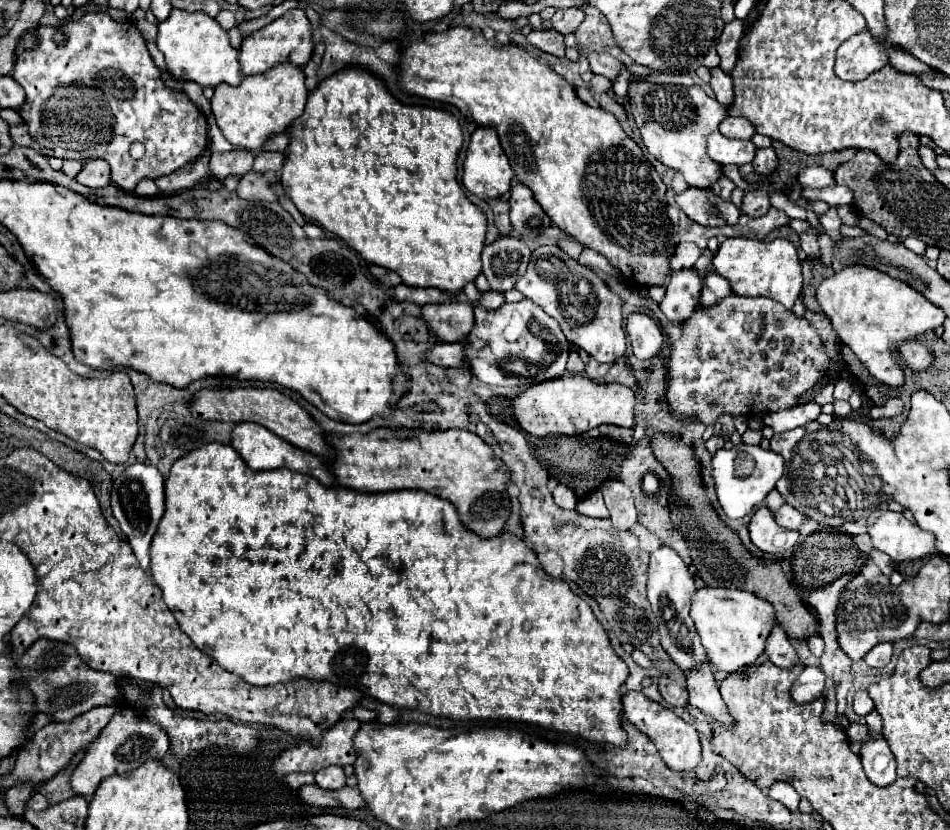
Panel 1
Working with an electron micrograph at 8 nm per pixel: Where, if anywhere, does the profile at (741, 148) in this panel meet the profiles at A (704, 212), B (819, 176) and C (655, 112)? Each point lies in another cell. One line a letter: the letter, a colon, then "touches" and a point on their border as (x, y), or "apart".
A: apart
B: apart
C: touches (706, 149)

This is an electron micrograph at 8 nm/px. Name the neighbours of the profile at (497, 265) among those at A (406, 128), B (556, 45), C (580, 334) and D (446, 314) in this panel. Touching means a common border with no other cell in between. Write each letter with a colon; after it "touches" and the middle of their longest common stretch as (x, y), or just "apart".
A: touches (480, 259)
B: apart
C: touches (525, 270)
D: apart

